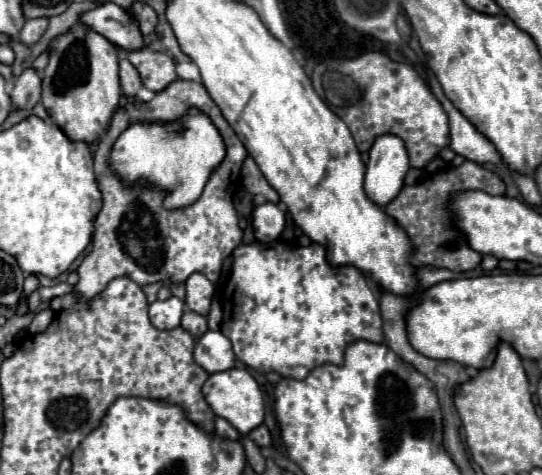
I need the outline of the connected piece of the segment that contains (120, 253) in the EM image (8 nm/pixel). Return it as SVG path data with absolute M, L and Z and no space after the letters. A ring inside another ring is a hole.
M176 79L166 89L158 91L148 103L128 103L118 109L112 117L106 139L100 141L98 151L94 155L96 181L104 197L104 205L96 217L94 243L90 253L78 267L80 281L74 287L74 293L82 303L90 303L96 295L100 295L108 283L116 277L130 277L136 285L148 285L158 281L184 283L192 273L206 273L212 283L220 279L222 261L240 245L242 229L238 227L238 217L232 205L232 191L240 181L242 163L248 157L246 147L240 143L228 121L222 117L218 105L210 99L208 91L198 81ZM190 107L198 107L204 111L214 125L218 127L224 143L226 143L226 159L208 179L200 199L184 209L168 211L162 207L162 193L136 185L134 189L126 189L120 179L106 167L106 159L114 139L132 123L132 121L174 121L182 117Z

